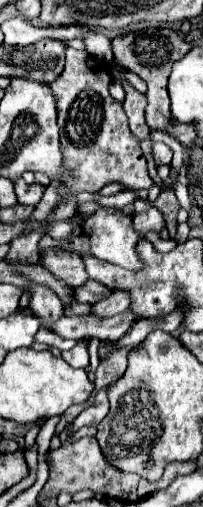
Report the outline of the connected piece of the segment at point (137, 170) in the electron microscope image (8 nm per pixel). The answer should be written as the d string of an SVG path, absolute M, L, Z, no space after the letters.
M66 48L66 66L62 76L50 84L58 104L58 126L60 126L60 148L64 162L80 166L80 174L70 182L52 182L38 206L28 220L32 222L58 222L76 214L76 200L72 194L86 190L98 192L110 182L122 182L126 188L149 189L153 180L146 170L146 158L140 148L140 140L130 132L128 118L120 102L110 96L108 86L112 74L106 62L90 56L88 50Z

